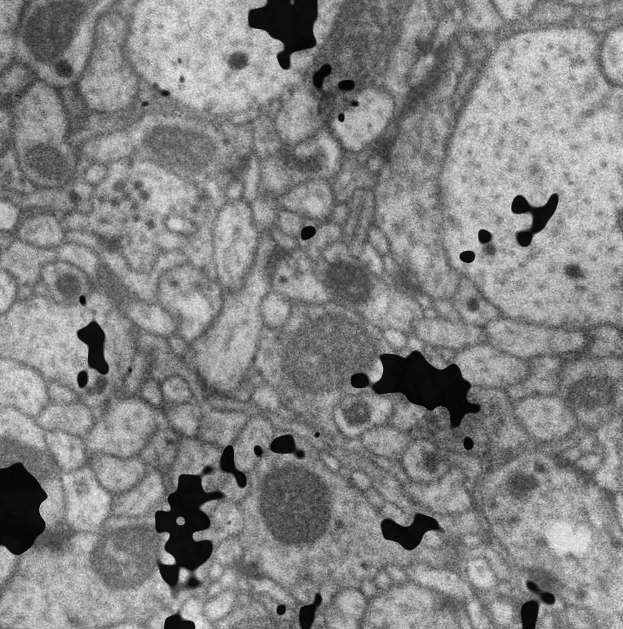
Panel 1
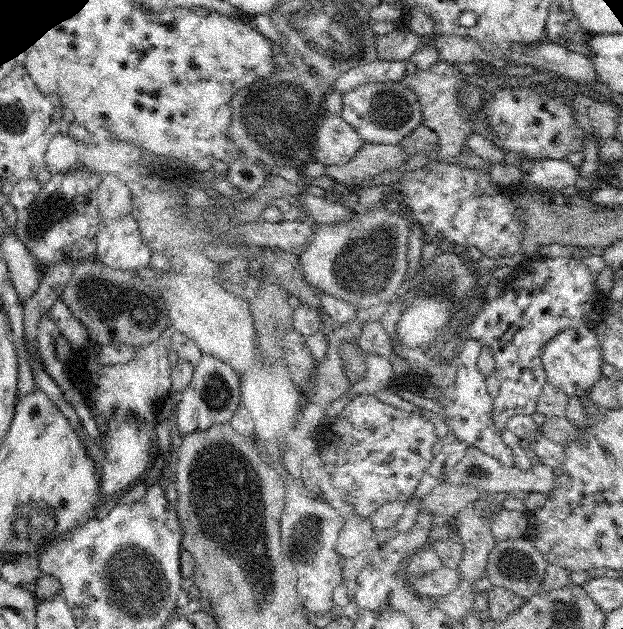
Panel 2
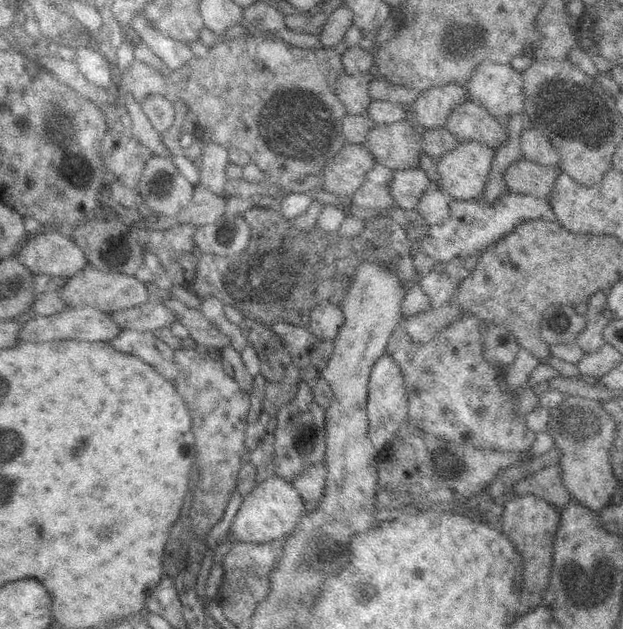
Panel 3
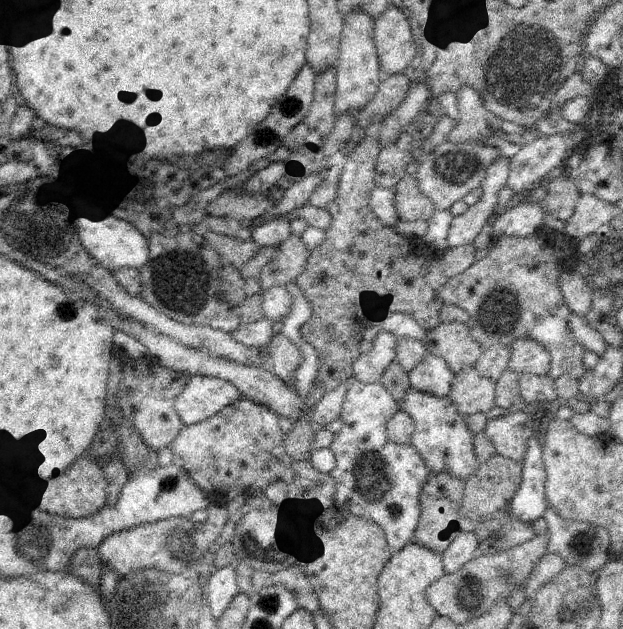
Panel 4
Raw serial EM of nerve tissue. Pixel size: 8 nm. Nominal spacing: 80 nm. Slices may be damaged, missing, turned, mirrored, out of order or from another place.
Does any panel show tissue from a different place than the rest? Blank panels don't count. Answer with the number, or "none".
2

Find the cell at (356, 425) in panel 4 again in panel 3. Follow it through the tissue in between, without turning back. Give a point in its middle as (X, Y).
(473, 225)

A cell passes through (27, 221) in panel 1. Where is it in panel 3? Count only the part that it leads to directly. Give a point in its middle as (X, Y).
(596, 364)

